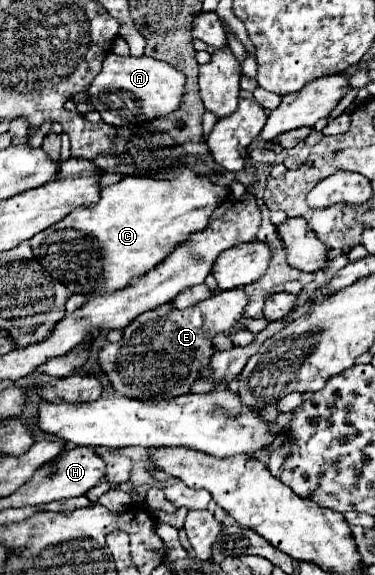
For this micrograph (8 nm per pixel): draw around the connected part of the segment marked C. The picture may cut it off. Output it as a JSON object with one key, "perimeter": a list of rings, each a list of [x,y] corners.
{"perimeter":[[[184,170],[184,174],[174,180],[124,176],[118,184],[104,186],[96,204],[72,210],[64,222],[56,222],[56,226],[36,234],[36,238],[30,240],[30,248],[44,270],[70,292],[84,294],[88,298],[96,294],[112,294],[116,290],[124,290],[132,278],[144,276],[156,268],[174,248],[186,242],[190,234],[204,230],[212,212],[228,198],[228,194],[230,190],[226,186],[216,186],[208,182],[208,178],[200,178],[200,174],[192,174],[192,170]]]}

